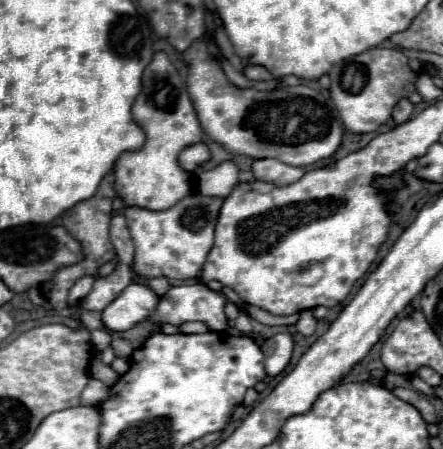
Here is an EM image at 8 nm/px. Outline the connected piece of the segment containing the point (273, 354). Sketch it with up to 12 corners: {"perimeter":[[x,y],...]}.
{"perimeter":[[289,333],[269,337],[261,351],[269,377],[279,375],[291,361]]}

